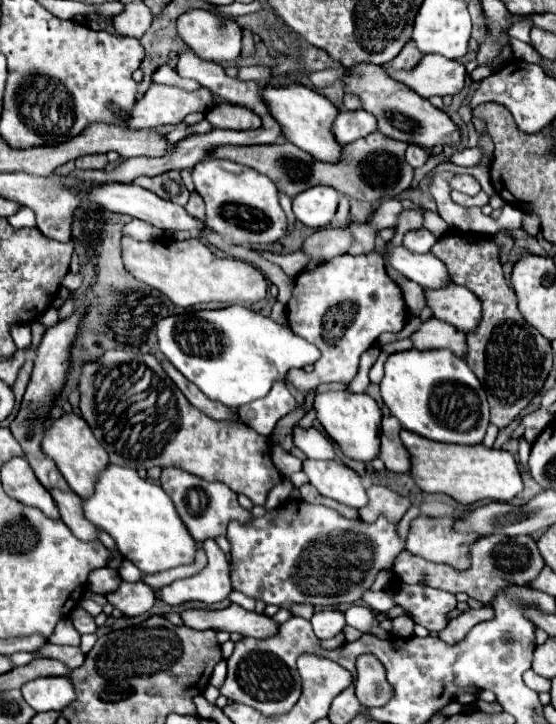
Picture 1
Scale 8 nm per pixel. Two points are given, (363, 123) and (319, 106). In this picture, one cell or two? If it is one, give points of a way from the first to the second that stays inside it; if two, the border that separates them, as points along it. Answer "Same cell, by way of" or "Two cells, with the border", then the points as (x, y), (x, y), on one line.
Two cells, with the border (341, 110), (339, 112), (339, 115), (337, 116), (337, 119), (334, 121), (333, 134), (334, 137), (337, 139), (338, 145), (344, 145)

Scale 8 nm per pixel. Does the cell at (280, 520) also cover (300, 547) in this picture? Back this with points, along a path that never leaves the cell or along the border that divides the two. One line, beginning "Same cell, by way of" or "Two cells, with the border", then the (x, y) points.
Same cell, by way of (295, 551)

